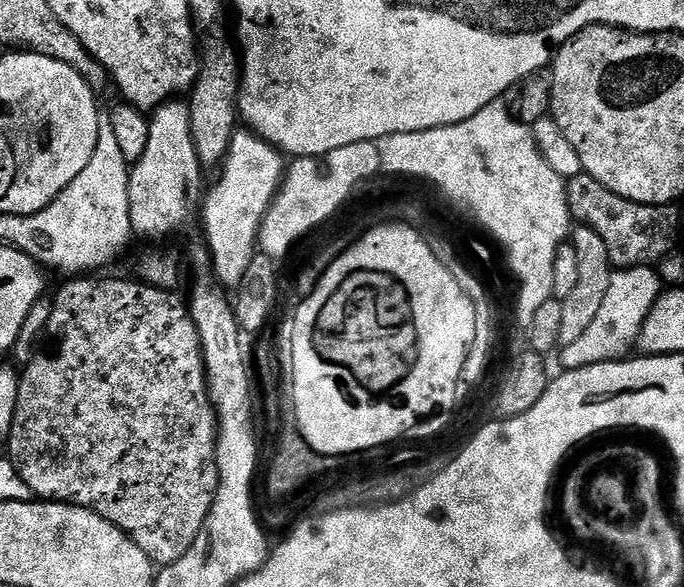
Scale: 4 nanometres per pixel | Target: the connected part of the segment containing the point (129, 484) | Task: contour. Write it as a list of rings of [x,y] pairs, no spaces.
[[[72,278],[69,284],[64,284],[60,288],[57,296],[51,297],[50,311],[48,316],[48,336],[52,339],[52,344],[56,349],[49,356],[40,356],[37,360],[32,360],[28,364],[28,369],[23,369],[20,385],[18,386],[18,406],[14,410],[14,422],[12,423],[12,432],[8,436],[6,445],[7,455],[10,457],[12,465],[18,470],[18,474],[22,478],[22,482],[26,482],[26,486],[30,486],[33,497],[55,502],[58,504],[77,504],[80,508],[88,508],[91,512],[96,512],[102,518],[109,520],[116,528],[122,529],[126,535],[131,538],[134,543],[140,547],[142,551],[151,558],[153,565],[163,566],[178,562],[178,558],[182,558],[182,554],[186,554],[186,550],[190,550],[190,546],[194,542],[194,538],[198,538],[198,534],[202,530],[202,526],[208,517],[210,506],[216,497],[216,437],[218,435],[218,421],[212,406],[212,398],[208,395],[208,378],[204,370],[204,352],[200,349],[200,335],[192,321],[192,313],[187,307],[184,308],[171,296],[171,291],[165,290],[160,286],[153,286],[147,282],[139,282],[135,284],[132,280],[92,280],[96,278]]]

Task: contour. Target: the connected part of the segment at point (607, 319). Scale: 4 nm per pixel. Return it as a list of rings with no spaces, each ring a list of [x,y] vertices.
[[[647,265],[611,271],[608,289],[598,313],[580,339],[559,351],[559,367],[563,371],[572,371],[603,361],[623,359],[629,353],[630,344],[632,348],[637,341],[640,330],[661,293],[659,273]]]

